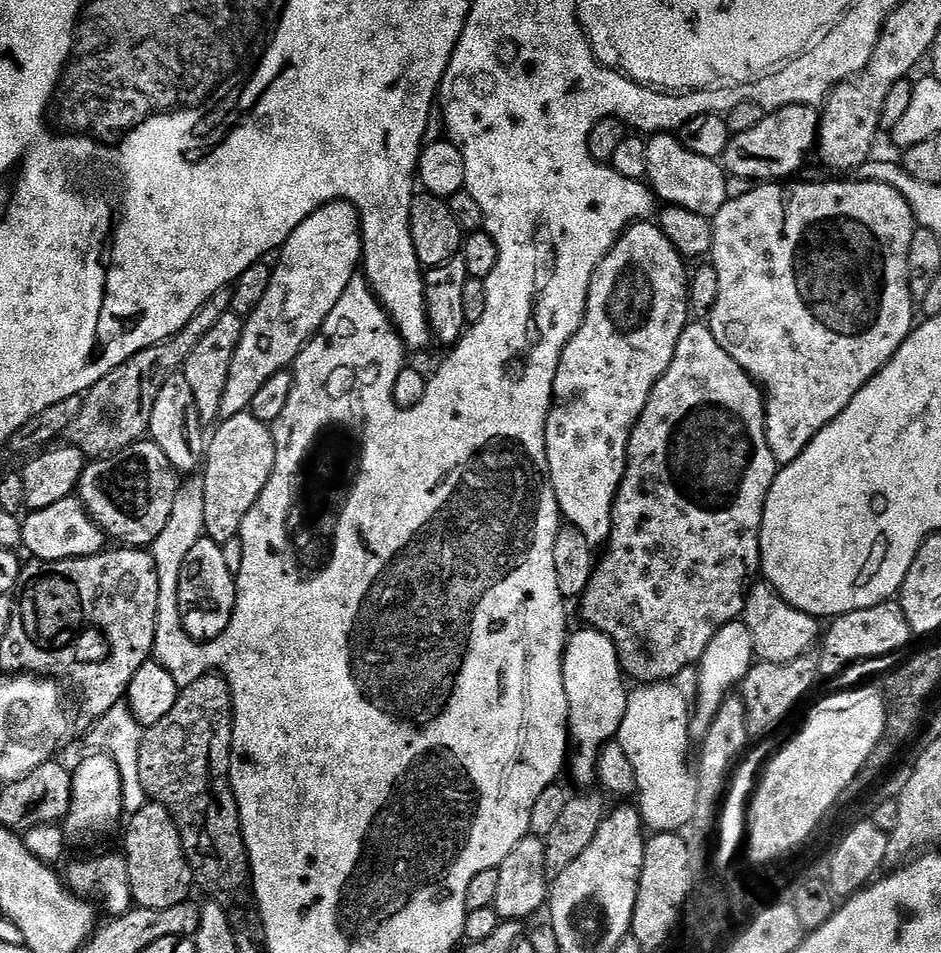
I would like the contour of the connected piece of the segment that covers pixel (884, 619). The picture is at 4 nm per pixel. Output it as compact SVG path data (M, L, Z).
M895 599L884 600L878 606L866 610L854 610L835 617L827 625L818 648L820 676L836 676L847 664L856 664L859 660L876 660L879 656L888 656L891 652L900 652L911 640L914 633L902 606Z

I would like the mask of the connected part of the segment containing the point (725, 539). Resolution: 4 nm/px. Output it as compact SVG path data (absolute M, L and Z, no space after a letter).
M689 322L678 338L674 358L670 366L658 378L638 422L633 426L628 439L628 461L620 489L616 491L616 501L612 503L612 529L606 541L608 553L595 561L592 577L586 586L584 595L579 597L580 612L584 615L583 623L606 634L616 644L616 653L620 655L620 667L636 682L655 684L668 682L679 672L688 667L699 665L706 646L718 634L722 626L739 621L744 614L744 598L750 585L757 579L760 567L760 527L764 503L770 486L774 482L778 465L774 454L770 454L770 442L766 442L764 425L764 389L753 380L751 374L742 370L714 338L711 327L704 322Z

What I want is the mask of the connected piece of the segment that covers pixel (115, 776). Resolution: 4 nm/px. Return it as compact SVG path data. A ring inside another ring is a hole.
M88 754L72 775L71 806L62 821L64 839L72 846L92 844L112 833L123 816L118 766L108 756Z

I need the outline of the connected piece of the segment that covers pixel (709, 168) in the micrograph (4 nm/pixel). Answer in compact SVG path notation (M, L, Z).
M656 134L647 141L646 170L647 183L652 183L653 190L664 199L665 205L682 206L686 210L694 210L694 214L711 218L718 214L718 210L730 198L730 191L728 192L730 180L723 167L715 160L702 158L702 154L694 154L694 150L686 150L686 146L682 146L682 142L675 135Z

